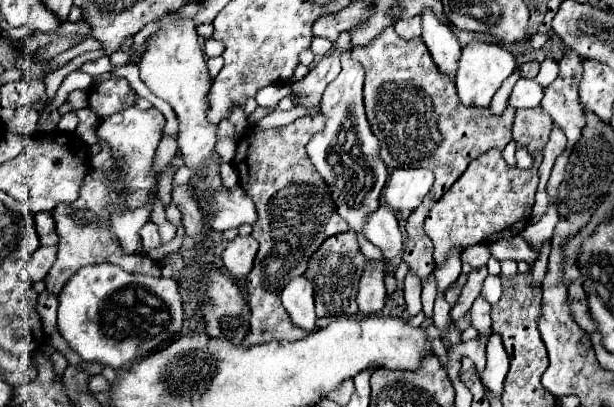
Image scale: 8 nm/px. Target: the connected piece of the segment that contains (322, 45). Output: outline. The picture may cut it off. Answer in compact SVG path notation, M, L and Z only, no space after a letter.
M315 38L313 44L311 44L311 50L313 50L313 54L317 58L323 58L325 54L329 54L333 50L333 44L329 40L325 40L325 38Z

